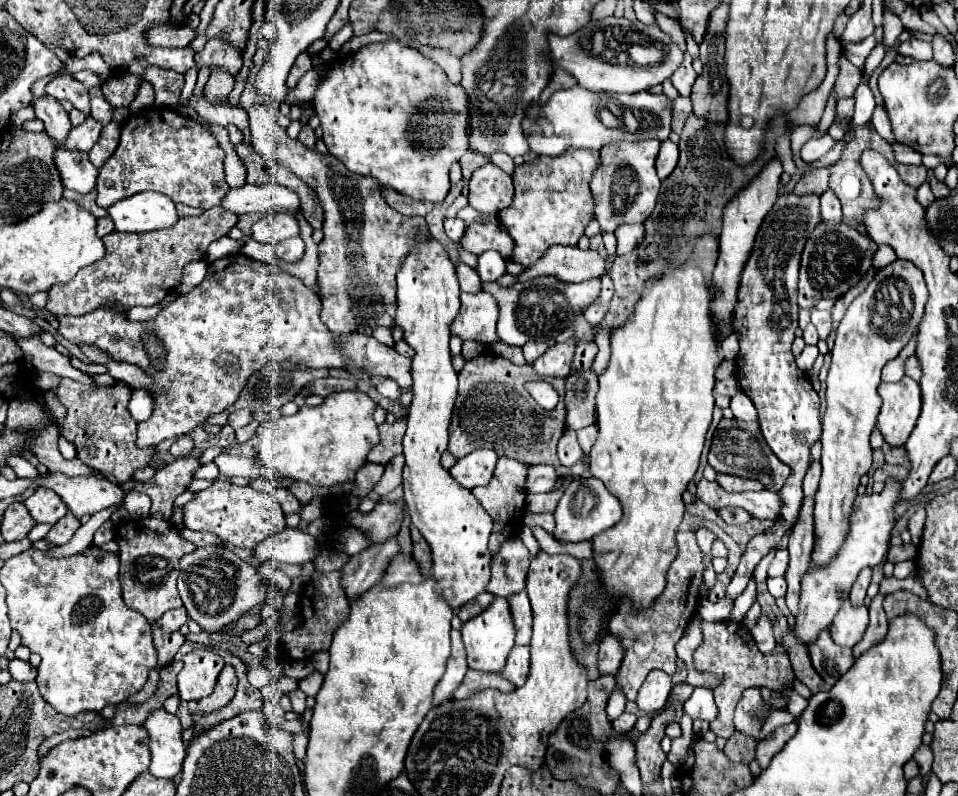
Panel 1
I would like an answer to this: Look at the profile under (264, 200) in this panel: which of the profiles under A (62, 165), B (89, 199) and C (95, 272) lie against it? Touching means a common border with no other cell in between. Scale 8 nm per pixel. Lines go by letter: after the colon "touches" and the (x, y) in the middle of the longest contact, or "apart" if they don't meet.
A: apart
B: apart
C: touches (228, 210)

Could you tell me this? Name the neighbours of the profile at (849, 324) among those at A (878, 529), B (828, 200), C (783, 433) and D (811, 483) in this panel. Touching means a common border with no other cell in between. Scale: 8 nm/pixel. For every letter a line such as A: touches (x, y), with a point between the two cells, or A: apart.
A: touches (841, 545)
B: apart
C: touches (821, 429)
D: touches (819, 479)

